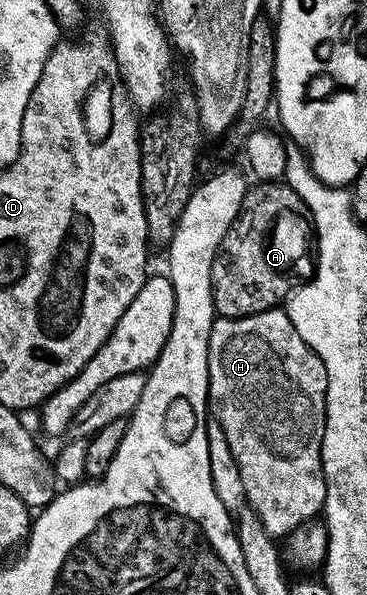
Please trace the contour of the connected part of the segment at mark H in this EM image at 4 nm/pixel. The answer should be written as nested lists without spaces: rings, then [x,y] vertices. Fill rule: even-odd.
[[[276,308],[244,318],[216,317],[207,345],[209,388],[213,414],[229,442],[240,469],[246,505],[272,536],[288,536],[322,511],[327,495],[323,475],[323,437],[327,427],[325,364],[297,336],[286,309]]]

